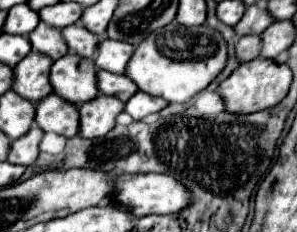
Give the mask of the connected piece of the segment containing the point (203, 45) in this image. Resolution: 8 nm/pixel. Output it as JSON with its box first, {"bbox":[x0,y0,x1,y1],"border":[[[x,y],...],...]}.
{"bbox":[125,23,227,103],"border":[[[169,23],[159,31],[153,31],[145,37],[145,43],[139,43],[127,63],[125,75],[137,83],[139,91],[153,97],[161,97],[167,103],[183,103],[205,89],[217,73],[225,67],[227,45],[221,33],[209,29],[207,25],[185,27],[179,23]]]}

